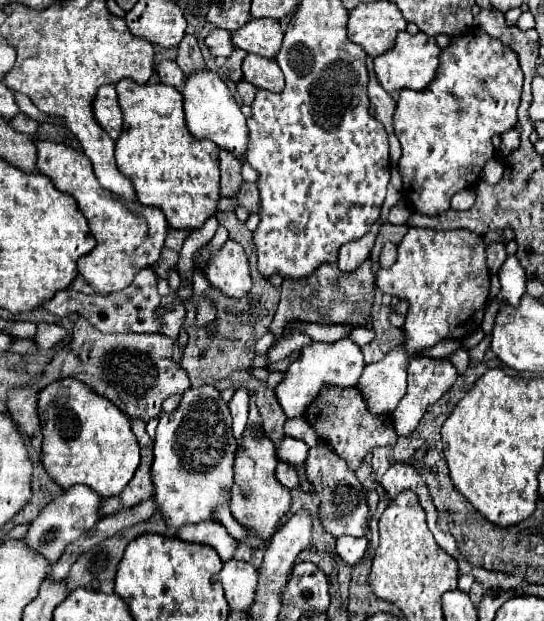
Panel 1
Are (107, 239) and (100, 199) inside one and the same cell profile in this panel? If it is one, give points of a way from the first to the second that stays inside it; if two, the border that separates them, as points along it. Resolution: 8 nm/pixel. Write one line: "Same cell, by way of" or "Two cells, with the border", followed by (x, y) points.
Same cell, by way of (105, 233), (114, 223)

